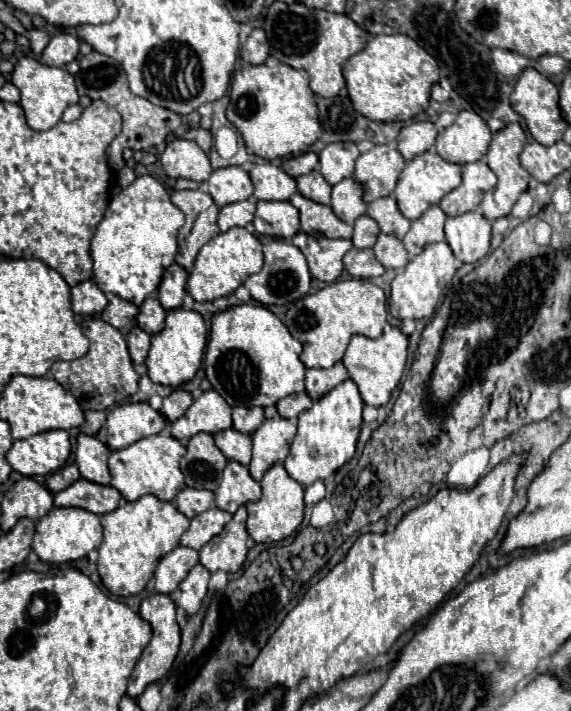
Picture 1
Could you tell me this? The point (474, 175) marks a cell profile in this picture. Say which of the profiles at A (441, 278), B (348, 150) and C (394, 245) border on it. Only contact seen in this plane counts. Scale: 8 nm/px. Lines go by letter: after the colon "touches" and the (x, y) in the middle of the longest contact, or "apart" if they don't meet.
A: apart
B: apart
C: apart

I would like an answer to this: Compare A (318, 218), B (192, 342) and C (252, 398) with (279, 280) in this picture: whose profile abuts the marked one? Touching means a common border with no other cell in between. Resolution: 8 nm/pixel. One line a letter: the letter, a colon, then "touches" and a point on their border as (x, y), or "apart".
A: apart
B: apart
C: touches (260, 304)

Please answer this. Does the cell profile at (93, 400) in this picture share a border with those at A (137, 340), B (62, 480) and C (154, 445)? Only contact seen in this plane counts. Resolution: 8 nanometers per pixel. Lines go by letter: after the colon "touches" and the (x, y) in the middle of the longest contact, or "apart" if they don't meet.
A: touches (128, 351)
B: apart
C: apart

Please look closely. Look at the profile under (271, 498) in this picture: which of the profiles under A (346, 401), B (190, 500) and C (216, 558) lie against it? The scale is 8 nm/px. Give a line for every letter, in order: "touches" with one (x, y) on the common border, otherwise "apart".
A: touches (292, 477)
B: apart
C: touches (246, 521)

